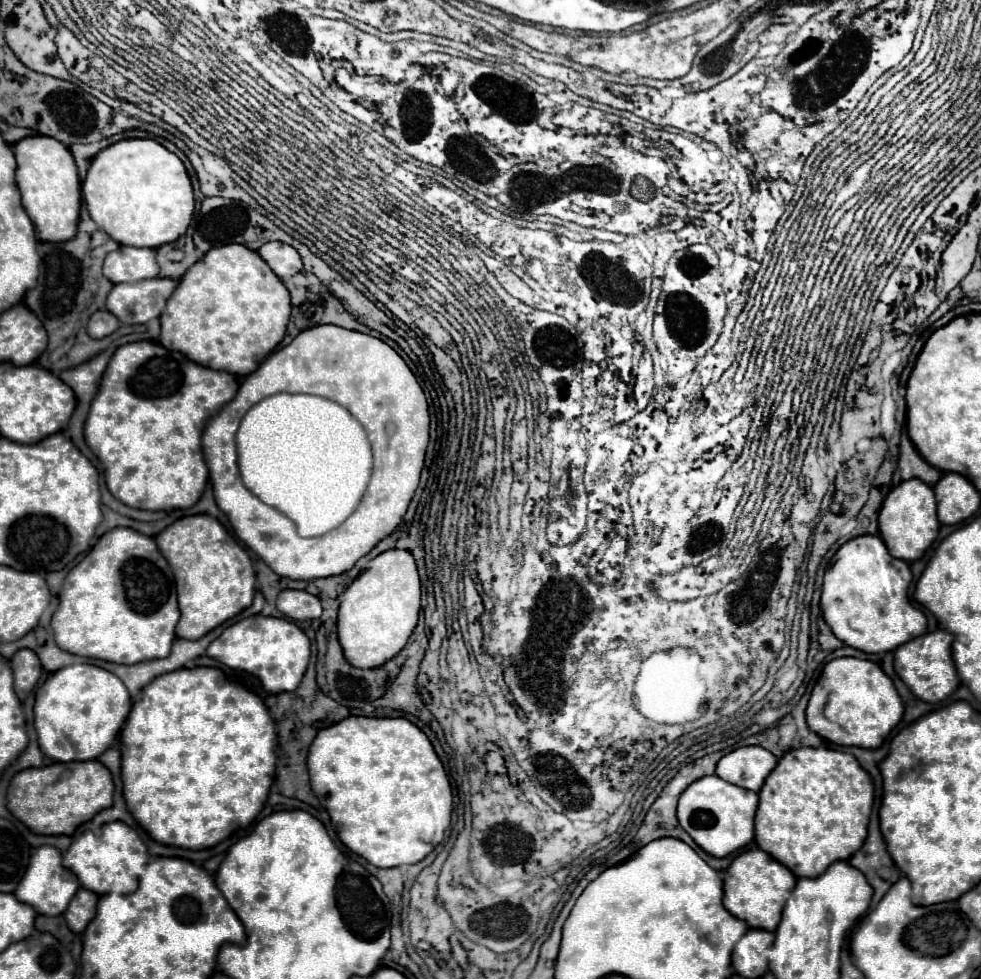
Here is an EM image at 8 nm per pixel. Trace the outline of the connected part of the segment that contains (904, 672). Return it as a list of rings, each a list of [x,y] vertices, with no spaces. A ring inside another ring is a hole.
[[[937,629],[915,637],[895,649],[895,673],[923,701],[939,703],[959,687],[959,675],[951,659],[951,633]]]

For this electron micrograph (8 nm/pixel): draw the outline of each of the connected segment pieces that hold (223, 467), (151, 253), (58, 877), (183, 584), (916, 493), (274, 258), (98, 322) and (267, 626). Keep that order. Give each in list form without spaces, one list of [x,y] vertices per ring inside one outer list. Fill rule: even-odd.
[[[315,325],[301,331],[287,347],[271,353],[257,371],[241,381],[235,399],[209,419],[203,431],[203,455],[217,507],[229,517],[237,537],[277,575],[311,581],[349,571],[357,559],[367,555],[401,525],[419,485],[429,429],[425,393],[393,347],[377,337],[345,327]],[[275,393],[307,393],[343,405],[363,425],[373,449],[371,481],[353,515],[321,537],[299,537],[299,543],[295,543],[295,533],[291,529],[287,531],[287,519],[247,491],[237,467],[235,433],[243,415]]]
[[[119,247],[105,257],[103,275],[113,283],[135,283],[159,275],[155,249]]]
[[[43,845],[37,847],[31,863],[19,883],[19,887],[15,889],[15,897],[31,907],[35,907],[37,913],[41,915],[61,915],[67,909],[67,903],[71,901],[71,897],[75,895],[75,891],[79,889],[79,881],[75,879],[75,873],[65,869],[61,863],[61,853],[59,849],[51,847],[51,845]]]
[[[209,515],[181,517],[163,529],[155,541],[175,575],[181,611],[175,629],[177,637],[199,639],[251,605],[255,593],[255,571],[251,559],[217,519]]]
[[[907,479],[901,481],[895,489],[891,489],[879,511],[879,535],[885,541],[891,555],[903,561],[915,561],[935,541],[937,533],[939,533],[937,505],[933,489],[927,487],[927,483],[923,483],[921,479]]]
[[[269,241],[259,249],[259,255],[267,261],[267,265],[273,269],[273,273],[279,279],[289,279],[303,271],[303,261],[297,249],[293,249],[287,243],[281,241]]]
[[[95,311],[87,323],[87,333],[93,339],[101,339],[111,335],[119,327],[119,321],[109,311]]]
[[[251,615],[229,625],[207,647],[207,655],[219,659],[231,669],[257,675],[265,691],[279,693],[279,691],[295,691],[299,687],[311,657],[311,643],[309,637],[303,633],[303,629],[299,629],[295,623],[287,619]]]

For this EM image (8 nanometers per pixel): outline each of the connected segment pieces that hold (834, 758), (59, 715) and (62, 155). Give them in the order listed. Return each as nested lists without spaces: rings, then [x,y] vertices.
[[[821,747],[787,751],[767,775],[755,813],[755,841],[791,867],[797,877],[817,877],[835,859],[847,861],[867,837],[873,807],[873,783],[869,773],[851,753]]]
[[[81,663],[55,671],[35,695],[35,729],[41,751],[53,761],[99,759],[115,739],[123,721],[131,711],[127,687],[113,673]]]
[[[33,135],[13,145],[17,159],[17,187],[21,191],[21,203],[35,225],[39,241],[69,241],[75,237],[79,207],[81,207],[81,183],[77,165],[71,151],[57,139],[45,135]]]

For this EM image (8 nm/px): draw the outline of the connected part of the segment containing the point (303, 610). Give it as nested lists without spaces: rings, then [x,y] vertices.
[[[283,589],[277,597],[277,609],[295,621],[317,619],[323,610],[319,597],[297,589]]]

